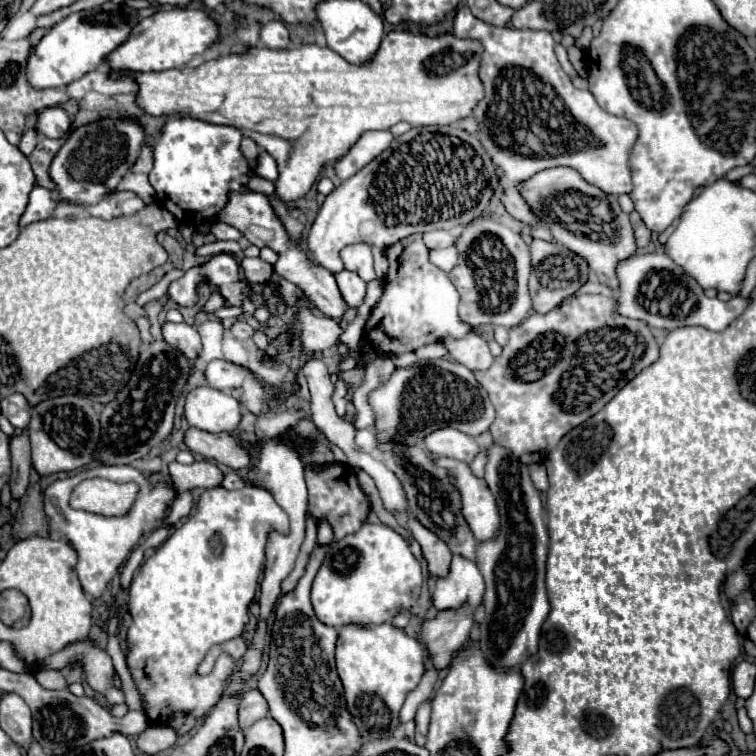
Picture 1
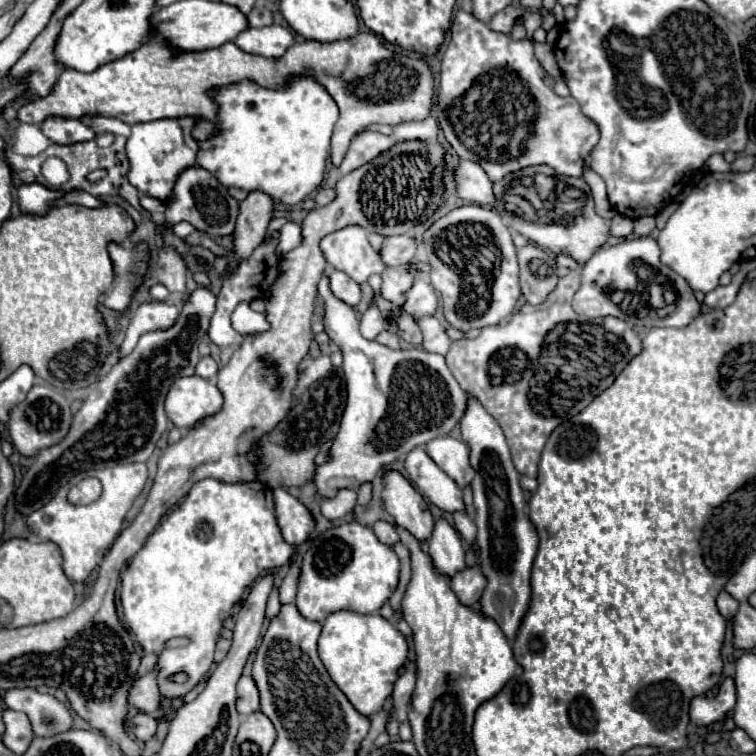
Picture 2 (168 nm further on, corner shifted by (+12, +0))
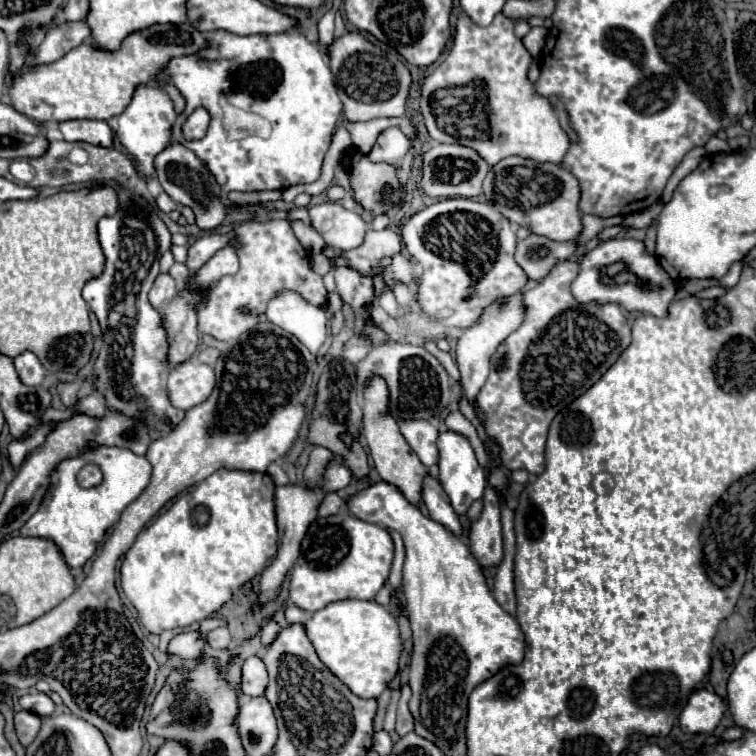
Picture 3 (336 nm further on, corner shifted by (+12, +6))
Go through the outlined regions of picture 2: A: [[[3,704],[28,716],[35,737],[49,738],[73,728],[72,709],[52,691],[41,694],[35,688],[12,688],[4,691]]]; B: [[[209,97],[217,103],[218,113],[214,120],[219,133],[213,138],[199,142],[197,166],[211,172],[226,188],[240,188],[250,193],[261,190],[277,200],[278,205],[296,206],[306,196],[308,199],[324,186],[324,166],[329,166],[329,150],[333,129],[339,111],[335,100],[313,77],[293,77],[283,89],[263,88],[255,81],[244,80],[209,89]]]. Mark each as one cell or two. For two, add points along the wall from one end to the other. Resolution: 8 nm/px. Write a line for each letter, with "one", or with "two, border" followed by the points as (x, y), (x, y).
A: one
B: one

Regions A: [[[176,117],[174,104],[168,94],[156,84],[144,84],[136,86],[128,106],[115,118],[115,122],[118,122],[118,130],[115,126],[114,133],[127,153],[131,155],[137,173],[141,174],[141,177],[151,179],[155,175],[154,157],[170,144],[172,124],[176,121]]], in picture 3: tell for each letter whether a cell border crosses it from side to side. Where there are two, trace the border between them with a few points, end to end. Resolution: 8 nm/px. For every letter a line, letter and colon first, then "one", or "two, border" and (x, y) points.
A: one

